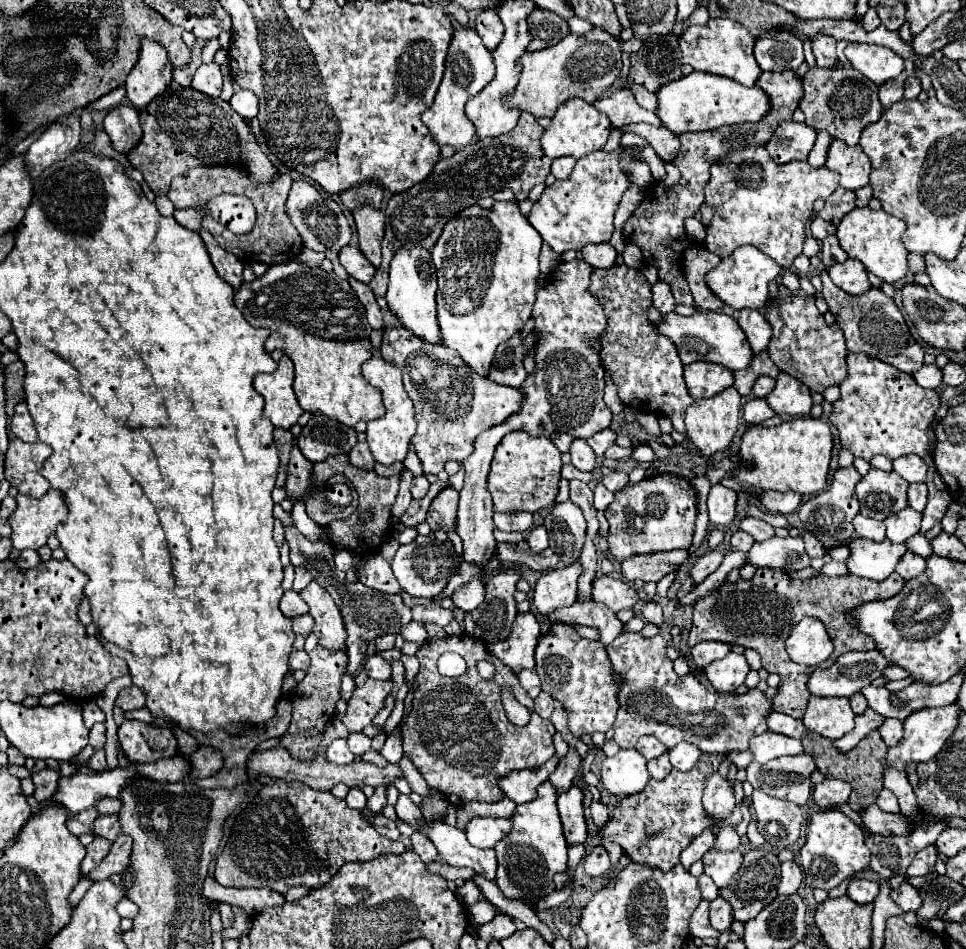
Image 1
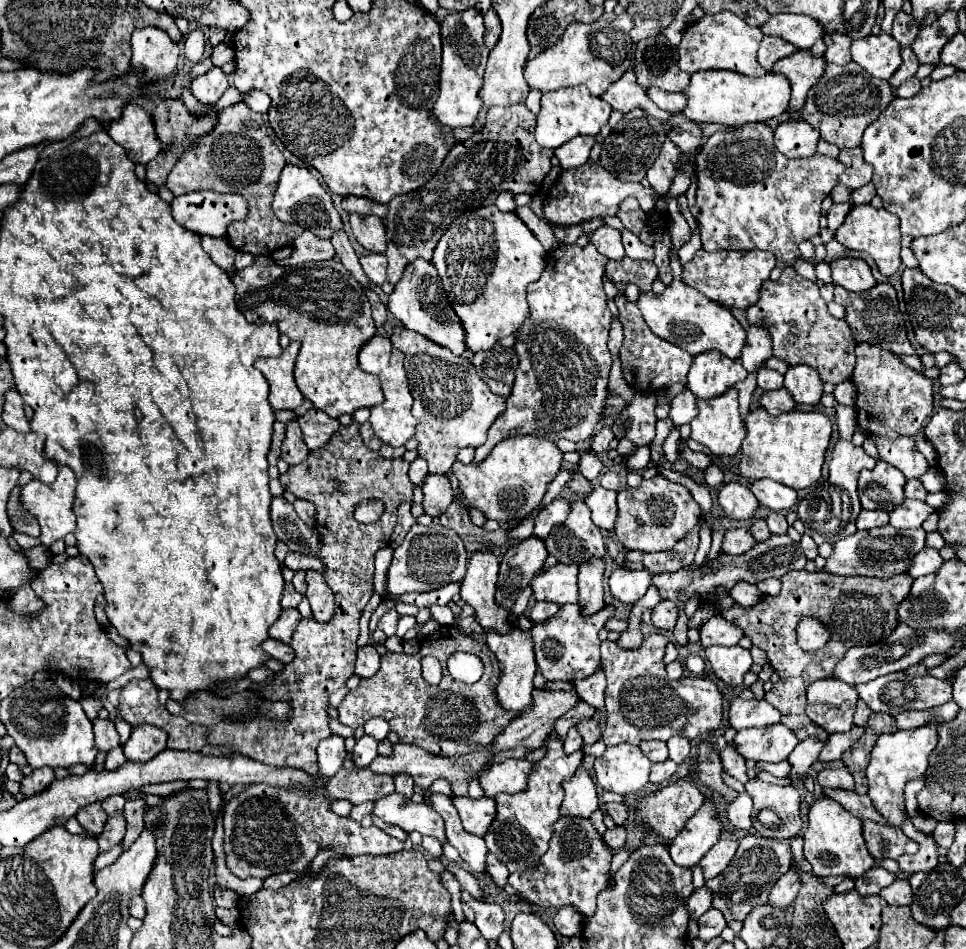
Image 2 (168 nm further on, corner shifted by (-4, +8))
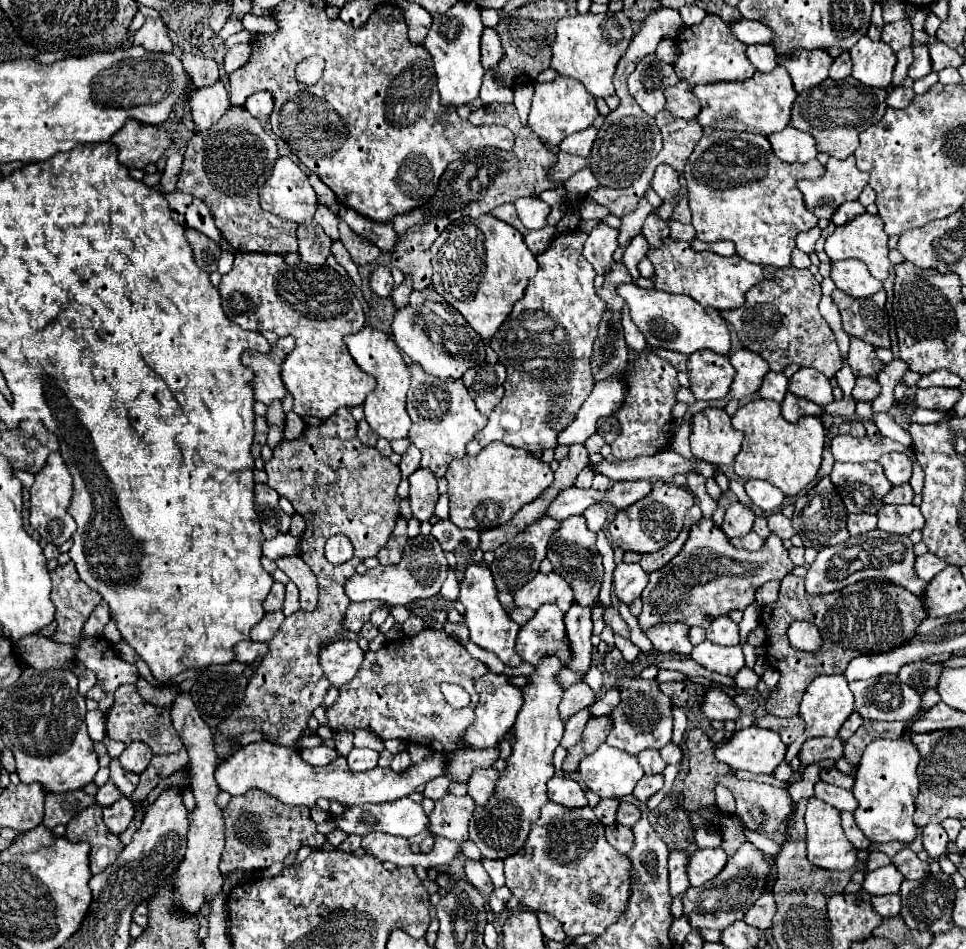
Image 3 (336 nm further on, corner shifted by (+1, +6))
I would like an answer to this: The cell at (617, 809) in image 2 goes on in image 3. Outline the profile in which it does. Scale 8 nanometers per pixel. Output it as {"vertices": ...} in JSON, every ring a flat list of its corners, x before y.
{"vertices":[[621,802,621,804,619,804,619,810,617,810,617,814,615,814,615,818,617,818,617,822,623,824,623,826,633,826,633,824,641,818,641,810,639,810,637,806,633,806,633,804]]}

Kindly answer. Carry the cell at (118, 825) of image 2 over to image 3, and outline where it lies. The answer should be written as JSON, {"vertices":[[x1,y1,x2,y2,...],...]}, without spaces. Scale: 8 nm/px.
{"vertices":[[127,796,117,800,113,806,103,808,103,822,113,834,123,834,127,826,133,822,133,816,135,816,135,810]]}

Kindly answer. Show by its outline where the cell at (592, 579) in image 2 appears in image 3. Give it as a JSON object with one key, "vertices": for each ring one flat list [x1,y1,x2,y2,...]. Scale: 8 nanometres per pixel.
{"vertices":[[577,602,571,604,569,612,565,614,565,626,571,642,571,650,575,652,575,658,571,660,571,670,587,672,591,664,591,608,589,606,579,606]]}

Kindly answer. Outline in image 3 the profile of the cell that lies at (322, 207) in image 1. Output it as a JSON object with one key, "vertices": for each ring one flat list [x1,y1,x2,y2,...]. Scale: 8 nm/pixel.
{"vertices":[[285,156,277,158,277,162,273,166,273,174,259,194,259,202,261,202,263,210,267,210,279,218,291,220,295,224,311,222,317,212,317,196,309,184,309,176,291,158,285,158]]}

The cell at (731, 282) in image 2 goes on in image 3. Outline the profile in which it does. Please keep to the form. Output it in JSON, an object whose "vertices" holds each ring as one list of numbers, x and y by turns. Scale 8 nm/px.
{"vertices":[[667,238,659,250,647,252,647,258,655,266,655,288,671,294,687,294,695,298,701,306,711,306,717,310,733,310,745,304,745,294,751,286,759,284,763,276,763,266,751,264,743,258,735,256,719,256,711,250,693,252,689,242,673,242]]}

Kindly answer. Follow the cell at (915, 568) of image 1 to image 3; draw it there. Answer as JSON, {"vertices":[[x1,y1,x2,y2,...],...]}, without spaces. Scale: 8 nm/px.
{"vertices":[[931,552,915,558,915,572,917,572,917,576,919,576,921,580,925,580,925,582,929,582,929,580,931,580,937,572,941,572,945,566,947,566,947,562,941,560,941,558,937,558,937,556,931,554]]}

